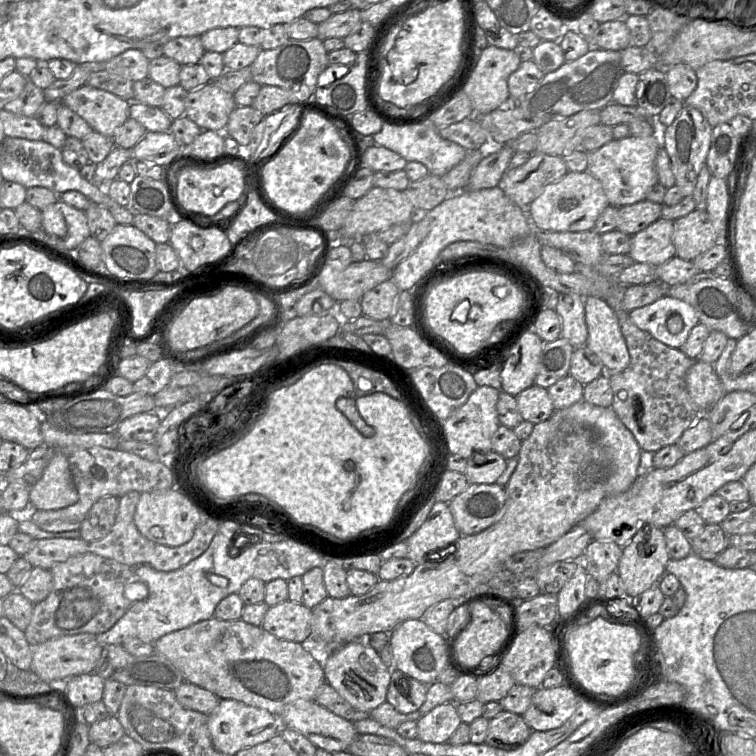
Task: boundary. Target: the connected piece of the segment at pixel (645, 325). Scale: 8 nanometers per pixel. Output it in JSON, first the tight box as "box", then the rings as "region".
{"box":[628,295,700,349],"region":[[[667,295],[628,314],[638,328],[675,349],[684,345],[692,328],[700,323],[697,311],[690,304]]]}

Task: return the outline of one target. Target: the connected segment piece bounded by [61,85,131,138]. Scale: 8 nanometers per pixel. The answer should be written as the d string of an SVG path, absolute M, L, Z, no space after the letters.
M83 85L61 101L85 120L92 131L113 137L115 130L129 118L130 101L89 85Z

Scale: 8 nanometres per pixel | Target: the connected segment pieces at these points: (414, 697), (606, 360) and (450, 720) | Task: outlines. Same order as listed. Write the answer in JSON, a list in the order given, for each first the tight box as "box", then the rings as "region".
[{"box":[386,668,428,714],"region":[[[393,668],[386,701],[397,711],[407,714],[418,710],[425,702],[428,685]]]},{"box":[584,298,630,373],"region":[[[584,298],[588,337],[585,347],[601,360],[606,373],[619,373],[630,364],[630,356],[618,319],[601,298]]]},{"box":[417,703,461,743],"region":[[[443,703],[417,721],[417,738],[429,743],[449,742],[461,722],[456,703]]]}]

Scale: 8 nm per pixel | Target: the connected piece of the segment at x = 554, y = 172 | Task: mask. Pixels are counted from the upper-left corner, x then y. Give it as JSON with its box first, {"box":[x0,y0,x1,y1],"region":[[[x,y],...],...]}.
{"box":[498,153,567,209],"region":[[[533,153],[525,164],[508,169],[498,186],[513,203],[526,209],[545,186],[560,180],[567,172],[563,157]]]}

